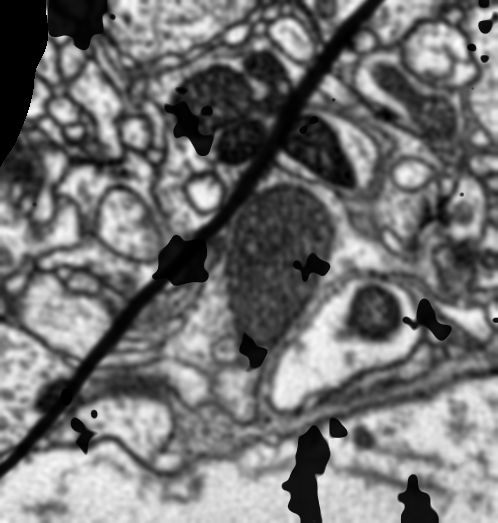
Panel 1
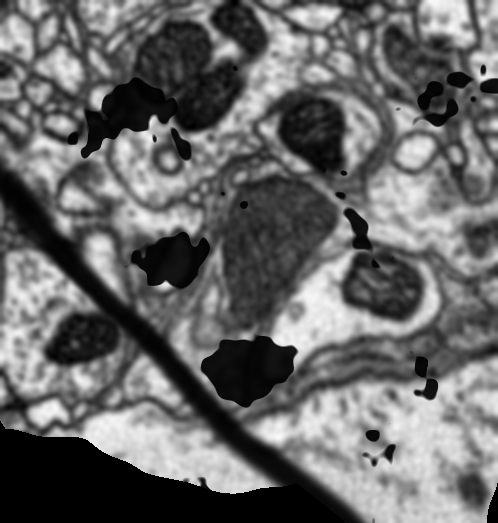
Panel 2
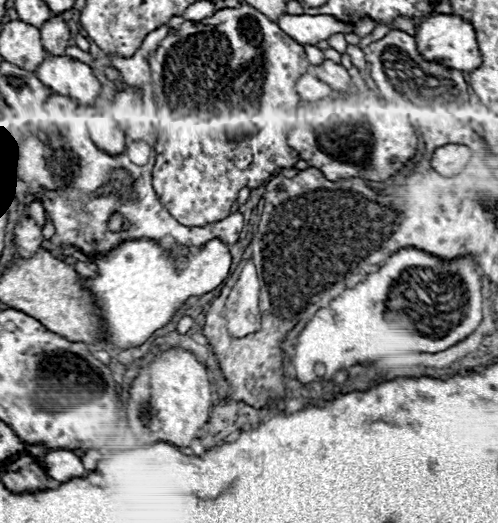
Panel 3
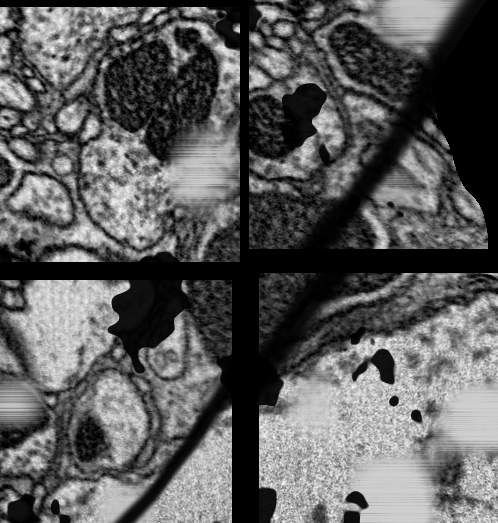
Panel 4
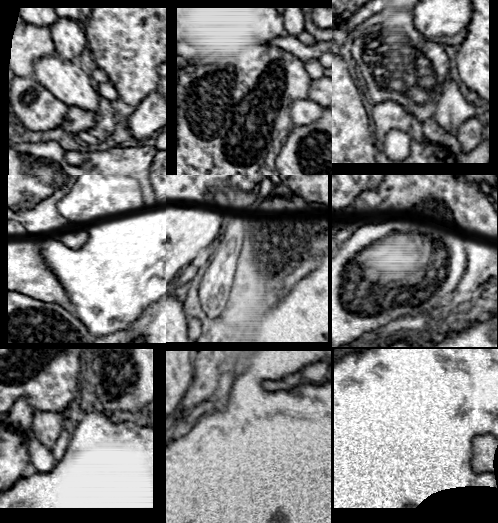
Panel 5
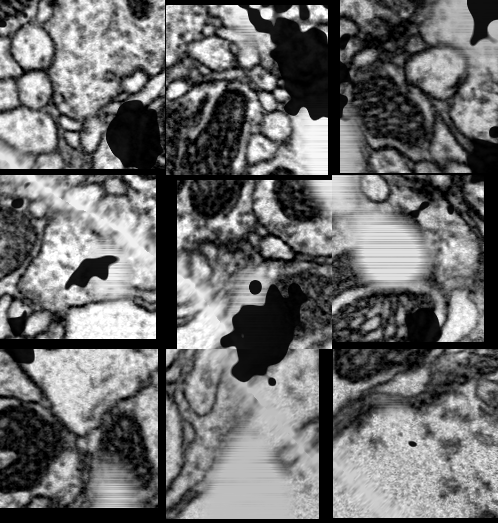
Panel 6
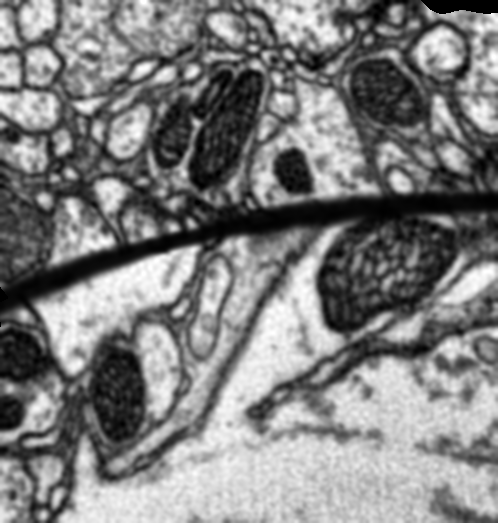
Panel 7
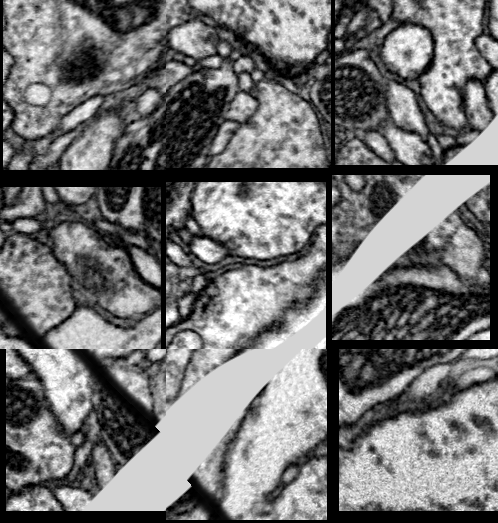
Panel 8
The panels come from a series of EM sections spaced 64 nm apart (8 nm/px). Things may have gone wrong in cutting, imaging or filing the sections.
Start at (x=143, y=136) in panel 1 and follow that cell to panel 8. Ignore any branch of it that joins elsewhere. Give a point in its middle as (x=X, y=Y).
(x=86, y=160)

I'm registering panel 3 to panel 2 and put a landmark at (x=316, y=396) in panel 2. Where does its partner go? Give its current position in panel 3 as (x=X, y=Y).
(x=351, y=403)

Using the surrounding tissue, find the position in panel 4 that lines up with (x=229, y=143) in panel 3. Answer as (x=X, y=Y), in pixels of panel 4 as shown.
(x=159, y=164)

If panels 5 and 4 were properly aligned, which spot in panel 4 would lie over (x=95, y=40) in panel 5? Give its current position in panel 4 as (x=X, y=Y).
(x=26, y=41)

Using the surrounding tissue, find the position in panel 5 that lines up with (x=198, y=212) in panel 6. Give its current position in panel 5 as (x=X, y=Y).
(x=230, y=160)

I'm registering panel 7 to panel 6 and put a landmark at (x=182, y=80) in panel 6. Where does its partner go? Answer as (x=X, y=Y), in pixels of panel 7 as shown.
(x=204, y=56)

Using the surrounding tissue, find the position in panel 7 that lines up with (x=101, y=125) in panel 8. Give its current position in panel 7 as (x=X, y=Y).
(x=149, y=91)

